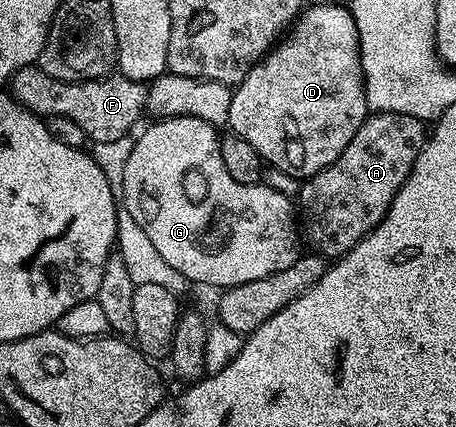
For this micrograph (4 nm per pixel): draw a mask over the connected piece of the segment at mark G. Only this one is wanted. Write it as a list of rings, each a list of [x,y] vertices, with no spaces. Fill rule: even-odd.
[[[192,116],[159,118],[149,124],[151,126],[135,140],[134,147],[131,148],[130,155],[127,156],[126,163],[122,166],[120,202],[124,209],[132,212],[132,220],[136,220],[136,224],[140,224],[140,228],[144,228],[145,234],[148,235],[148,240],[152,240],[156,252],[160,252],[160,256],[164,256],[164,260],[168,260],[168,264],[172,264],[172,268],[176,268],[176,272],[184,275],[187,283],[203,282],[206,286],[218,286],[217,288],[248,284],[252,280],[261,280],[263,276],[272,276],[272,272],[280,272],[280,268],[288,268],[288,264],[292,264],[300,257],[300,249],[298,250],[300,226],[296,221],[295,203],[291,199],[290,203],[280,191],[273,190],[272,187],[266,186],[267,184],[249,186],[232,180],[228,168],[224,168],[220,134],[215,126]]]

